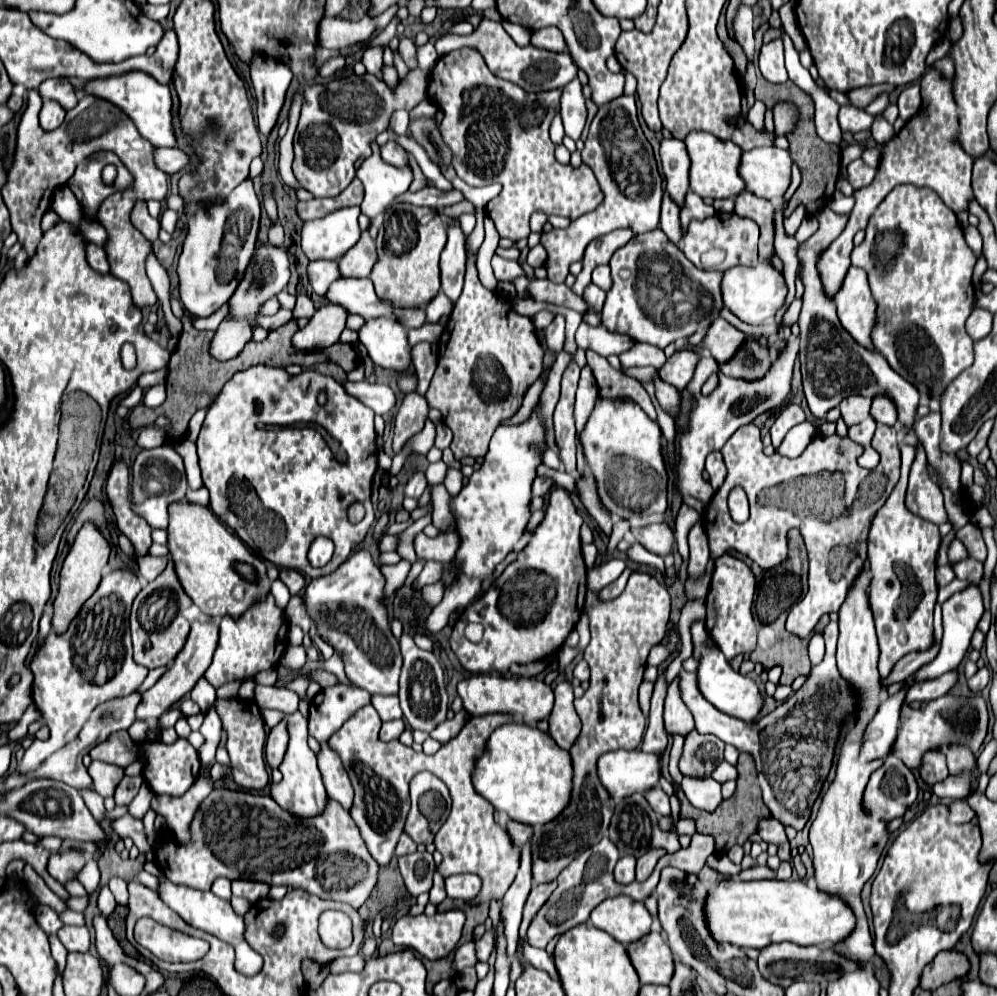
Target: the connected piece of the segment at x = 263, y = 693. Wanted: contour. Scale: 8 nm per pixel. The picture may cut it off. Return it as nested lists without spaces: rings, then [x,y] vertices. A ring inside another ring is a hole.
[[[255,687],[255,701],[261,709],[279,709],[283,713],[295,713],[299,705],[297,693],[279,687]]]

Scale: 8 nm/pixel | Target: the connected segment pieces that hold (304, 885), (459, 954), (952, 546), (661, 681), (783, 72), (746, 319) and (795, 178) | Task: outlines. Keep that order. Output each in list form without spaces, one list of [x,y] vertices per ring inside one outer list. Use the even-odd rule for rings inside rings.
[[[215,791],[201,803],[199,813],[191,825],[191,833],[193,833],[193,843],[189,847],[177,843],[171,835],[167,837],[165,843],[157,847],[157,863],[167,873],[169,881],[173,879],[175,885],[189,885],[199,891],[209,891],[211,883],[217,877],[259,879],[269,885],[305,889],[321,899],[349,903],[355,909],[359,909],[367,901],[367,897],[377,885],[379,863],[371,857],[349,811],[341,809],[337,801],[329,801],[329,809],[325,809],[321,817],[297,819],[293,815],[287,815],[271,797],[251,795],[243,791]],[[335,853],[347,853],[357,859],[323,859],[323,857],[333,857]]]
[[[469,941],[465,945],[461,945],[455,951],[455,969],[463,971],[465,967],[473,967],[477,963],[477,955],[475,955],[475,941]]]
[[[953,539],[949,543],[949,547],[947,547],[947,555],[949,555],[951,563],[957,563],[957,561],[961,561],[961,559],[967,557],[967,551],[965,551],[965,547],[963,547],[963,543],[959,539]]]
[[[661,669],[657,681],[655,681],[655,689],[653,689],[653,697],[651,697],[651,715],[649,715],[649,725],[641,743],[641,749],[645,753],[655,753],[661,757],[661,751],[667,747],[667,731],[663,725],[663,701],[665,701],[665,693],[667,693],[667,679],[665,679],[665,669]]]
[[[775,39],[761,47],[759,69],[763,77],[771,83],[784,83],[789,79],[785,63],[783,63],[783,41],[781,39]]]
[[[767,261],[755,265],[755,267],[733,267],[725,271],[723,277],[723,303],[731,309],[743,323],[749,325],[761,325],[767,319],[773,319],[777,311],[785,305],[787,297],[787,285],[781,271],[777,271]]]
[[[793,163],[791,168],[791,185],[788,187],[785,195],[783,196],[783,202],[788,201],[792,197],[793,193],[796,191],[801,183],[801,178],[802,176],[799,167],[796,163]]]

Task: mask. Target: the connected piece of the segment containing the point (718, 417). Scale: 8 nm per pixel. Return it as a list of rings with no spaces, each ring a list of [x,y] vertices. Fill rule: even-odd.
[[[789,339],[787,345],[779,351],[777,359],[773,361],[773,365],[769,367],[767,375],[755,381],[747,381],[747,379],[735,379],[735,377],[727,377],[721,373],[719,363],[713,359],[713,355],[709,351],[701,351],[701,361],[697,363],[697,373],[693,377],[693,381],[689,383],[689,391],[695,395],[695,409],[689,415],[687,421],[687,431],[683,433],[681,427],[677,425],[677,435],[679,435],[679,451],[681,451],[681,463],[679,463],[679,491],[681,495],[691,493],[693,497],[701,499],[703,503],[709,503],[715,495],[713,487],[709,481],[703,479],[703,467],[705,467],[705,457],[711,451],[719,451],[725,441],[733,435],[733,431],[737,431],[741,425],[751,423],[757,415],[781,407],[787,399],[787,395],[791,393],[791,377],[793,377],[793,363],[797,359],[799,353],[799,339]],[[711,375],[719,377],[719,385],[711,395],[701,395],[701,385],[703,381],[707,381]]]

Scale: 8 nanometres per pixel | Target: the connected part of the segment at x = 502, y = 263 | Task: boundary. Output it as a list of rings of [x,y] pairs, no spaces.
[[[495,255],[493,261],[491,261],[491,265],[493,265],[497,281],[513,283],[517,277],[527,277],[527,273],[521,269],[521,265],[517,261],[507,261],[507,259],[501,259],[501,257]]]

